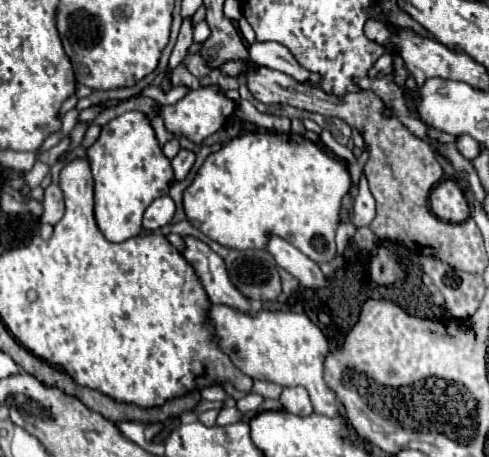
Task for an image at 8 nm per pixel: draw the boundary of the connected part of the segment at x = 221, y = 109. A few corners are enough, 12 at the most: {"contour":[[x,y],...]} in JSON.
{"contour":[[219,87],[163,109],[165,127],[201,143],[233,113]]}

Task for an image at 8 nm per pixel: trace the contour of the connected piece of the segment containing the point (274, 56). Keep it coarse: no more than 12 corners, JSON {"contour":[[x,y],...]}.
{"contour":[[273,43],[249,45],[257,65],[283,71],[295,81],[319,81],[307,73],[287,47]]}

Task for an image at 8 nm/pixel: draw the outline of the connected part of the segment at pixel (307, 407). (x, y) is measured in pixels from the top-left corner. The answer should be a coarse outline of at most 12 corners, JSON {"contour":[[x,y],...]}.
{"contour":[[285,387],[279,401],[293,415],[313,413],[303,387]]}

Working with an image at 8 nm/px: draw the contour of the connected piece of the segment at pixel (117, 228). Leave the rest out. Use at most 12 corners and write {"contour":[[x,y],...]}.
{"contour":[[123,113],[87,149],[113,243],[173,181],[149,119]]}

